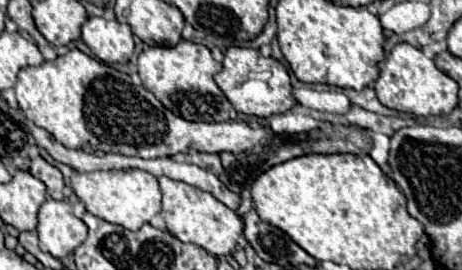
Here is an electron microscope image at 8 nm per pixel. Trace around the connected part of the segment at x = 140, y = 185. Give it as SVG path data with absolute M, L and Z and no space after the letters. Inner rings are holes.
M107 170L107 172L85 172L85 174L73 172L71 186L91 214L133 232L137 232L161 210L161 190L157 178L143 170Z

